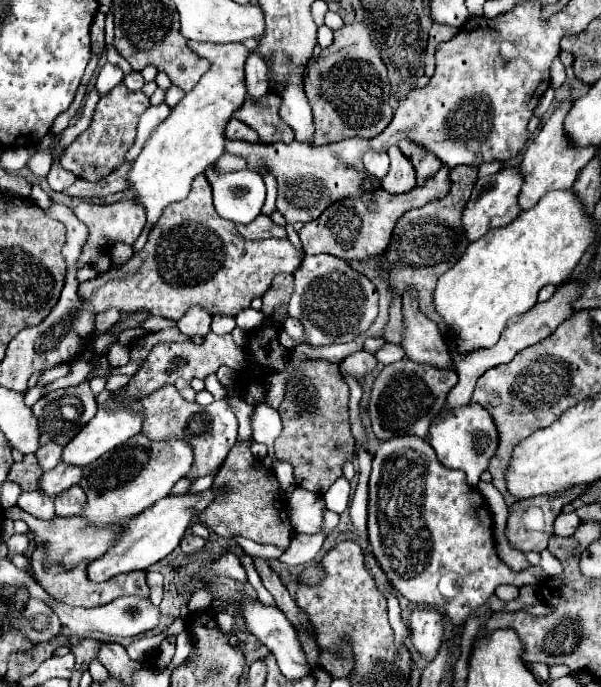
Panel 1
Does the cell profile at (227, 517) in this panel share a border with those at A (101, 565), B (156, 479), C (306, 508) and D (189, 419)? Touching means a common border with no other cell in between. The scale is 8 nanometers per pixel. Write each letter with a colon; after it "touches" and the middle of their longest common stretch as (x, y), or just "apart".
A: touches (215, 498)
B: apart
C: touches (288, 516)
D: touches (226, 456)

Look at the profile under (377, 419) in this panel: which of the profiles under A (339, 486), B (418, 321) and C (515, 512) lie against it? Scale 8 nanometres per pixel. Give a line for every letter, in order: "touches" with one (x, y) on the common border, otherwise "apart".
A: apart
B: touches (428, 364)
C: apart

